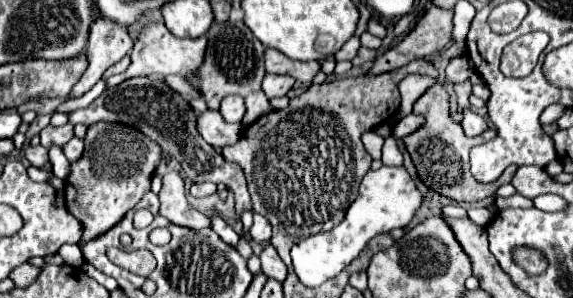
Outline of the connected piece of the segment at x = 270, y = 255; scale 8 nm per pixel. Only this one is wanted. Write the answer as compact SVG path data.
M266 245L264 251L260 253L260 261L262 261L262 271L266 277L272 277L272 279L278 279L278 281L284 281L286 279L286 265L282 263L280 255L276 253L274 245Z

